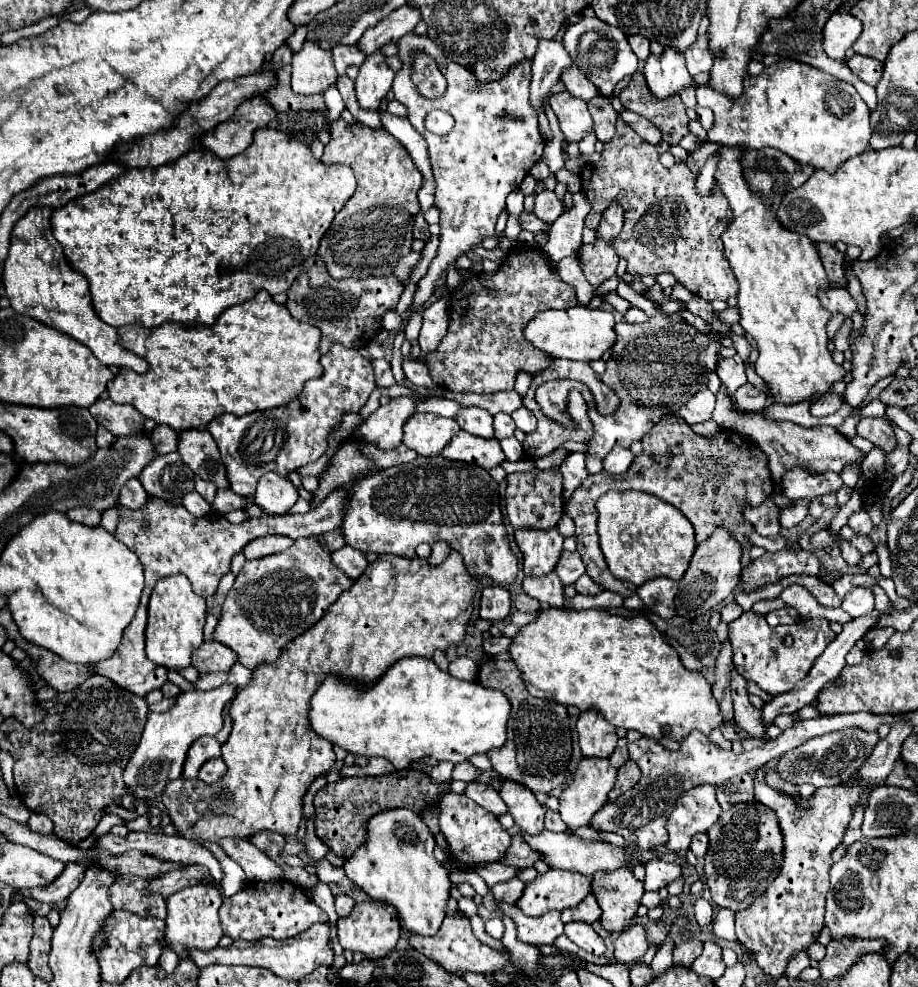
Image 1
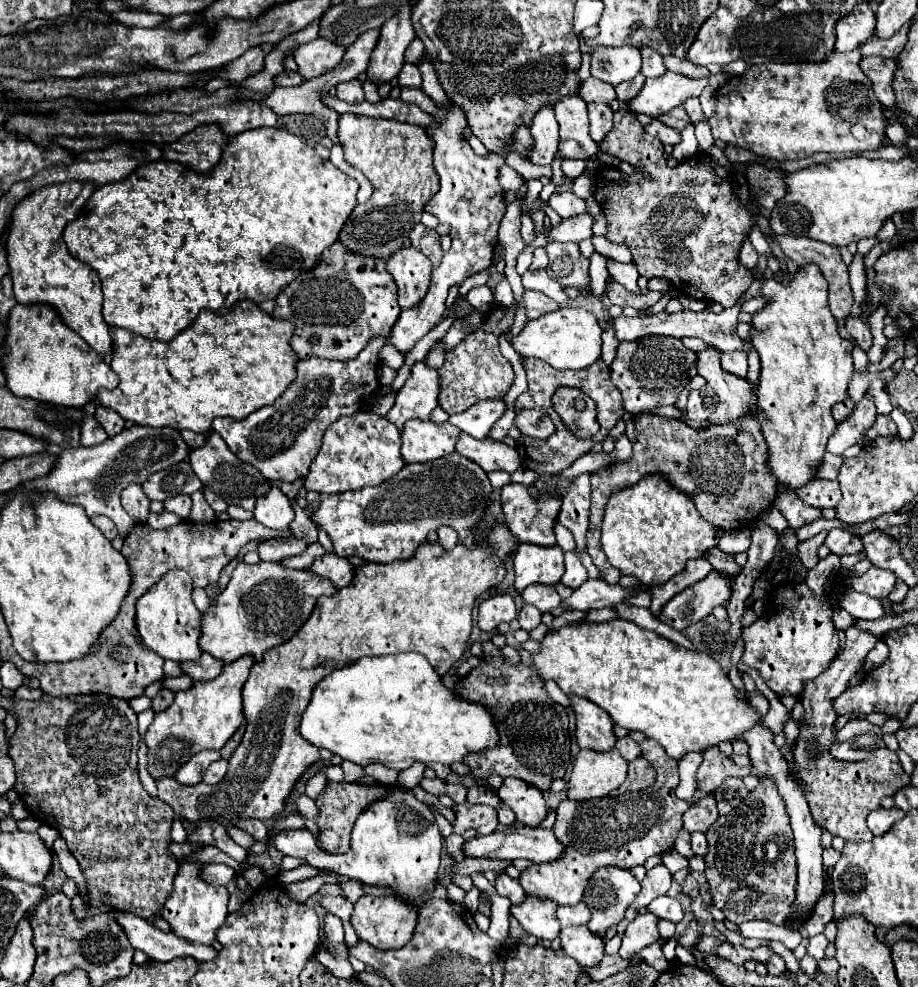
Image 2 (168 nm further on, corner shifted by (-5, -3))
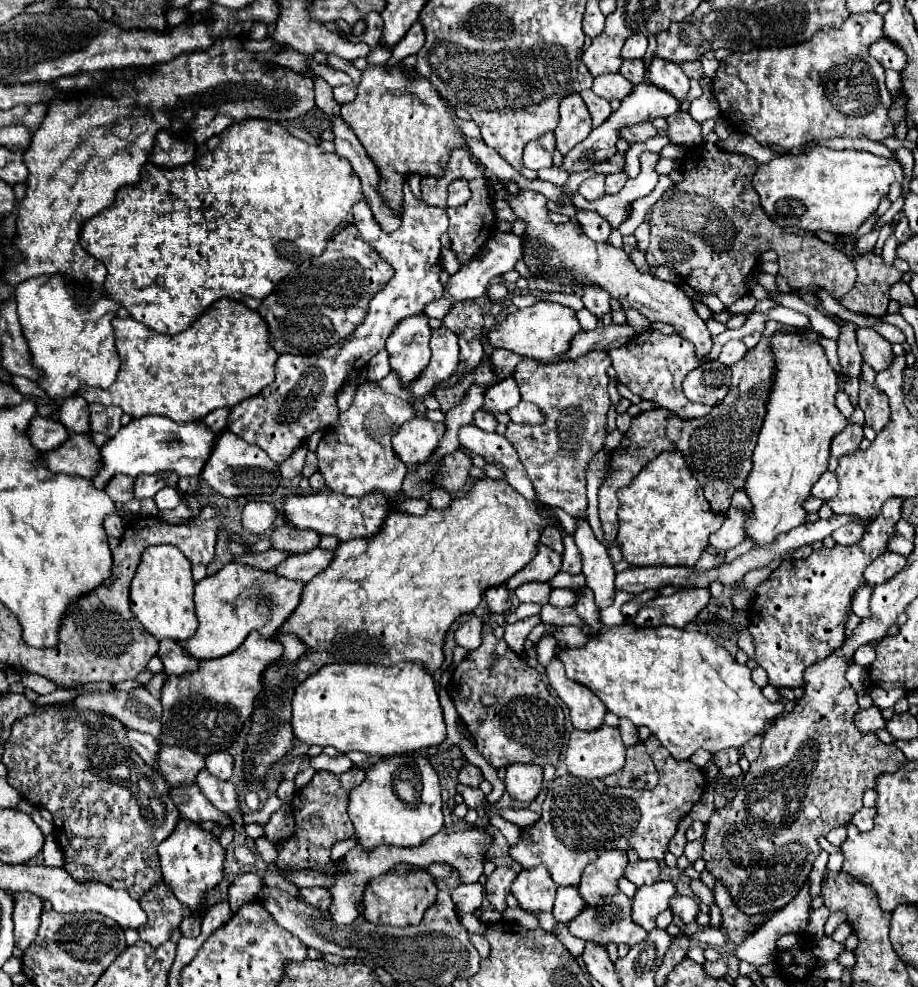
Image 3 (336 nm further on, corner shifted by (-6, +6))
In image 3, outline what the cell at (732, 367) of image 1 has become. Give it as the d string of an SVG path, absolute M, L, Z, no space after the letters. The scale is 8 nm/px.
M729 341L723 345L721 349L721 355L719 355L719 361L723 365L733 365L737 363L739 359L743 359L743 355L747 353L747 347L743 341Z

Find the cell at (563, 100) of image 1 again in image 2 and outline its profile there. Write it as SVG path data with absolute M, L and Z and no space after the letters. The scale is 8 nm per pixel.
M564 96L554 104L556 120L560 124L558 150L564 158L590 158L598 152L598 144L590 136L590 120L586 102L580 96Z

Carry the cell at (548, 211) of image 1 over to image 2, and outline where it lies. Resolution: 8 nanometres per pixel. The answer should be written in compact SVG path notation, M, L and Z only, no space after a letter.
M554 192L550 196L550 200L546 202L546 206L556 210L562 218L570 218L570 216L578 216L578 214L586 212L586 202L572 192L560 192L560 194Z

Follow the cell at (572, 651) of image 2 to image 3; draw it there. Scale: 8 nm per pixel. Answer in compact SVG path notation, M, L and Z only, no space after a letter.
M631 623L615 629L603 627L599 637L589 637L589 643L581 649L561 651L559 659L563 661L569 679L589 687L617 717L631 719L637 727L649 727L675 759L689 759L697 749L705 749L709 753L729 747L741 749L749 739L763 735L765 725L779 717L785 709L781 701L771 703L763 695L763 691L751 681L751 669L747 665L739 665L727 649L699 631L675 627L647 629L633 627Z

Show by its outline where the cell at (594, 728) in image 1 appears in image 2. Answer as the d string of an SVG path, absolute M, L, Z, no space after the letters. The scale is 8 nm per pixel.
M576 696L572 698L572 710L576 714L576 742L580 748L594 752L606 752L614 748L614 722L606 710Z

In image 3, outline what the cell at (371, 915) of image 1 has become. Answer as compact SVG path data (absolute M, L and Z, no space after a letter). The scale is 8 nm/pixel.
M425 869L407 871L405 875L387 871L385 875L379 875L373 881L369 881L363 895L363 907L365 907L363 915L369 923L375 925L391 925L391 927L417 925L423 919L427 907L435 903L435 895L437 895L437 885Z

